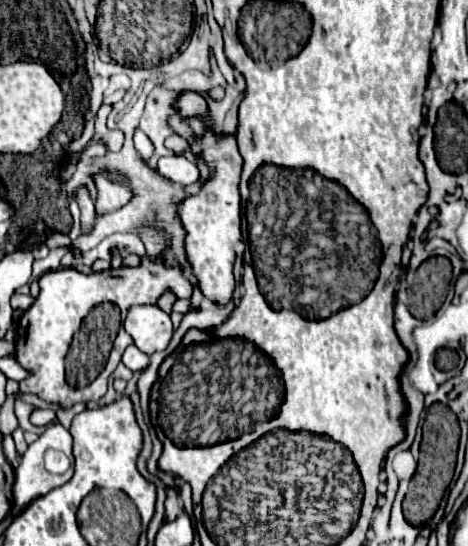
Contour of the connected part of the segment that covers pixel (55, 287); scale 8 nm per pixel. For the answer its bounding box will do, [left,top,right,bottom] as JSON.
[16,257,192,409]

